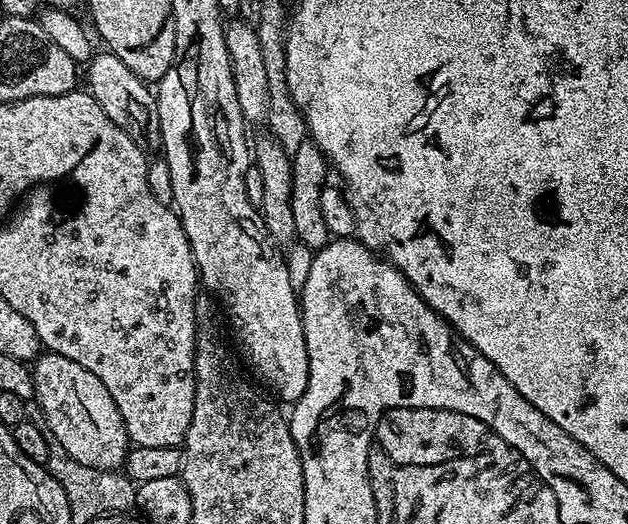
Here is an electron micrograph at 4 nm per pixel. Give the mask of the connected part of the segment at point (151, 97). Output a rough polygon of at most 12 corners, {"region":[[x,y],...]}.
{"region":[[108,49],[84,87],[140,150],[161,148],[155,92]]}

